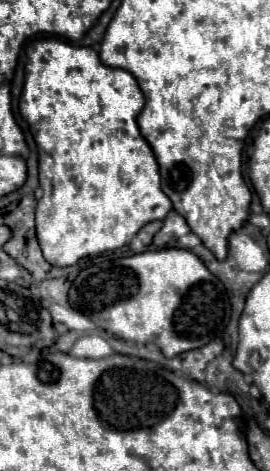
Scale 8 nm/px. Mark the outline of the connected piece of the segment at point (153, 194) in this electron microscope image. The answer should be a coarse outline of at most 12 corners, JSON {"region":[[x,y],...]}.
{"region":[[27,48],[51,266],[115,250],[171,200],[135,78]]}

